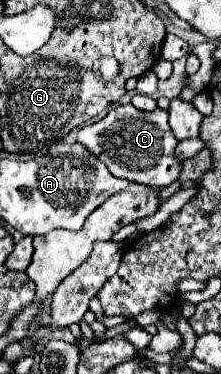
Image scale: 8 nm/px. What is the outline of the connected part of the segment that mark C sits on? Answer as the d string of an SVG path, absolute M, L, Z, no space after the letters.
M132 104L116 106L100 122L82 126L78 132L78 142L100 162L104 162L116 178L166 188L178 178L182 170L182 164L174 158L174 146L178 140L168 126L168 112L160 108L142 112Z

